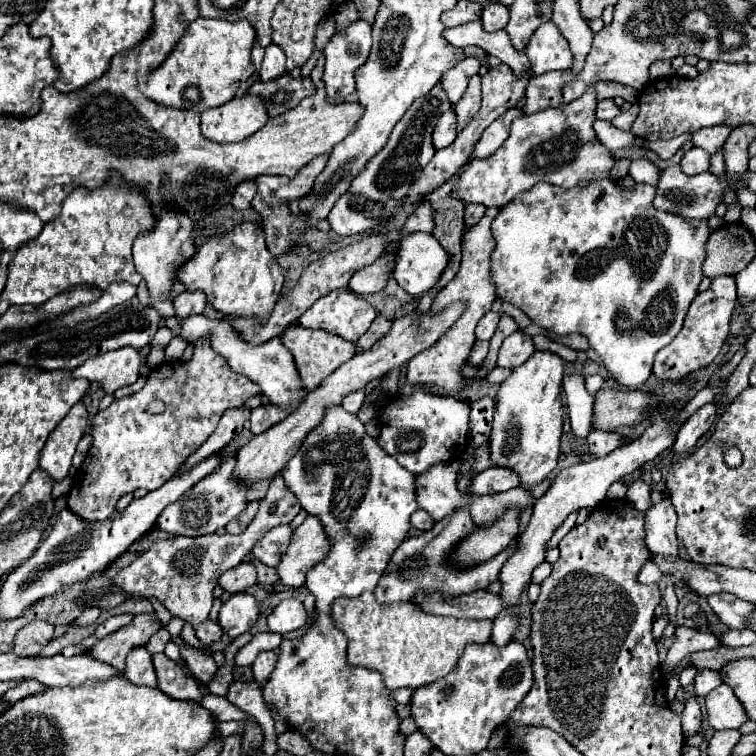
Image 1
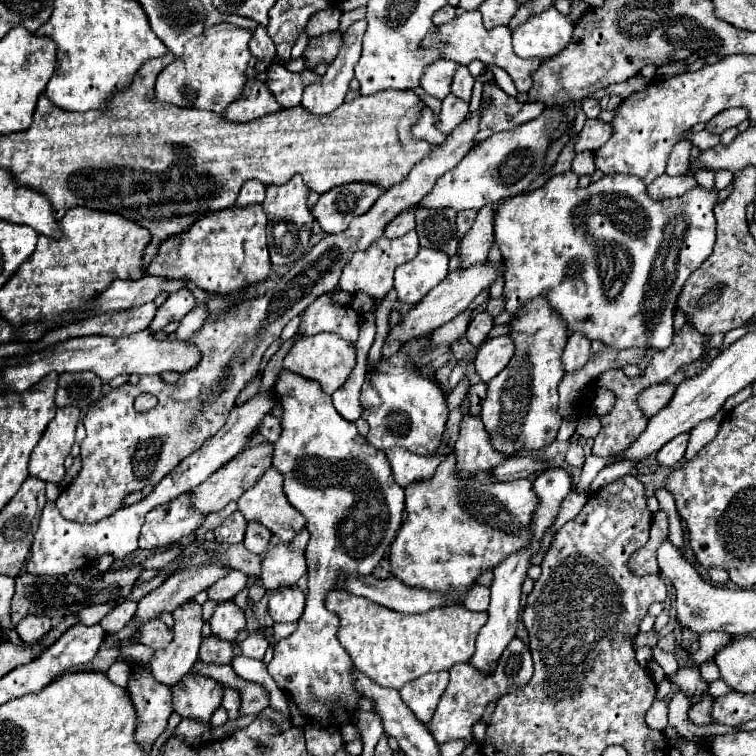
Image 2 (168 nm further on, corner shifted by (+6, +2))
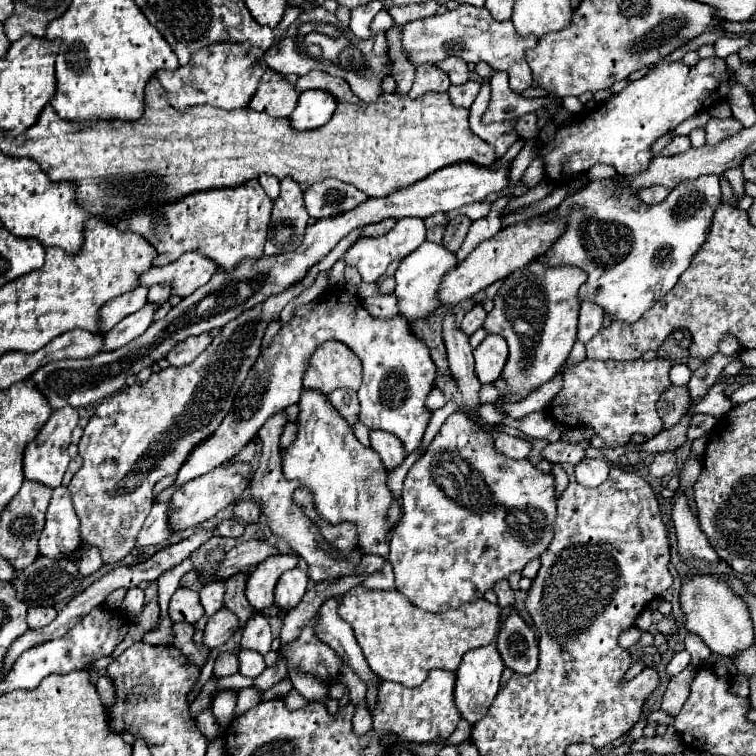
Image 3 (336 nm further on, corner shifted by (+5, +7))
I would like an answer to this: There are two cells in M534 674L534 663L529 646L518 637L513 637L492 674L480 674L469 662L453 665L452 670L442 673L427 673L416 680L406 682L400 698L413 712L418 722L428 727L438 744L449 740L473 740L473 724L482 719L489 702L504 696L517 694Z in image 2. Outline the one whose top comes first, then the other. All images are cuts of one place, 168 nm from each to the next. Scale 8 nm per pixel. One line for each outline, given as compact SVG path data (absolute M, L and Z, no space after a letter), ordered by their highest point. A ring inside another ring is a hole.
M513 637L492 674L480 674L469 662L453 665L449 670L449 685L435 710L435 715L429 724L429 732L438 744L449 740L473 740L473 724L482 719L489 702L504 696L517 694L520 688L526 686L534 674L534 663L529 646L518 637Z
M427 673L416 680L406 682L401 688L400 698L413 712L418 722L429 727L435 710L449 685L450 673Z

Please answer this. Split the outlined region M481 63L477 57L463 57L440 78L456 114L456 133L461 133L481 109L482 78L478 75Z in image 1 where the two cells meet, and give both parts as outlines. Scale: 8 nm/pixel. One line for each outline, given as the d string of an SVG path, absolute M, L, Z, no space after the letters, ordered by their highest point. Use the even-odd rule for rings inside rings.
M463 57L451 69L443 73L440 82L452 105L457 104L461 100L465 90L467 90L469 79L478 75L482 66L481 63L477 57Z
M475 75L471 77L461 100L457 104L452 105L452 110L455 111L457 120L456 133L461 133L481 109L481 86L481 76Z

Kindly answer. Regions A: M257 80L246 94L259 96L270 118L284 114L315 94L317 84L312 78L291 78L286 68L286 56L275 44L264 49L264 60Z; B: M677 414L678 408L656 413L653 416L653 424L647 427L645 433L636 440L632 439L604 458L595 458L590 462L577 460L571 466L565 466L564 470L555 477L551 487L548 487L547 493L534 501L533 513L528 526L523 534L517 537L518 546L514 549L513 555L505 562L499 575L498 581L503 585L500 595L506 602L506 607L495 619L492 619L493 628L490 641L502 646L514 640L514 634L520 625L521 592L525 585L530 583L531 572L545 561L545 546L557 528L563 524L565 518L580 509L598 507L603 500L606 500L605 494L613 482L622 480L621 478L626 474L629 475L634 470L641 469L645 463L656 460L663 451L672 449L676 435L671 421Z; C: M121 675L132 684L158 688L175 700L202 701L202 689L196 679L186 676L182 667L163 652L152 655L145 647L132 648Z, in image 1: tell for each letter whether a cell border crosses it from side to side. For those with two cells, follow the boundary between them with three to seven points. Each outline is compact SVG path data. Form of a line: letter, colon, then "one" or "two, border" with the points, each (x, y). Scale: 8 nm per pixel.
A: two, border (288, 73), (278, 75), (266, 81), (260, 80)
B: one
C: two, border (152, 655), (151, 663), (156, 677), (156, 687)

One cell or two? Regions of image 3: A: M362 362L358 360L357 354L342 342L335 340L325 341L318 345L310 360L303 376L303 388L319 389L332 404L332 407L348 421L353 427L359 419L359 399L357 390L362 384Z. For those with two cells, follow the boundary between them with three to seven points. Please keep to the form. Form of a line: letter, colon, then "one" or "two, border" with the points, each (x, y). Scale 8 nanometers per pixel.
A: two, border (356, 391), (346, 387), (339, 387), (326, 395)

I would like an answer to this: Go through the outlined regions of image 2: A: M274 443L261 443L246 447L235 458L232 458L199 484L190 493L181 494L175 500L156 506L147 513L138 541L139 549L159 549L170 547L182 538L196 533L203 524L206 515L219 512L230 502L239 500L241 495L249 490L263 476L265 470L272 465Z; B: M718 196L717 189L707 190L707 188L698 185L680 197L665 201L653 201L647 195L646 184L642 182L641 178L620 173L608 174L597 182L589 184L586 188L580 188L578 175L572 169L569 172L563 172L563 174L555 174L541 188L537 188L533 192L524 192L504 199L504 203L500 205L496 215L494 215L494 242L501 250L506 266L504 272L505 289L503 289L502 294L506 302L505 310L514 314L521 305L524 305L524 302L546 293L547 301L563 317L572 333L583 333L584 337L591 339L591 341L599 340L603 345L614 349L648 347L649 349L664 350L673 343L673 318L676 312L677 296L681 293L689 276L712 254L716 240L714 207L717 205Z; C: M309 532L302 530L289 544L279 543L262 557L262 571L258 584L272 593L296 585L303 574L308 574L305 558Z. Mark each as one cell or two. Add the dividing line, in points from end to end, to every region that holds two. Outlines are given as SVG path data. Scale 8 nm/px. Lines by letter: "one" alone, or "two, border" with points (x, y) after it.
A: two, border (190, 493), (190, 504), (205, 515)
B: one
C: one

